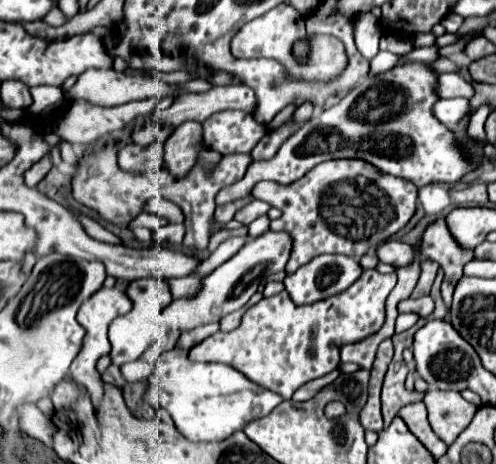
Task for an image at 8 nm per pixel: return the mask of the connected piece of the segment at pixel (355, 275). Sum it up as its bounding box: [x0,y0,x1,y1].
[284,254,364,304]

